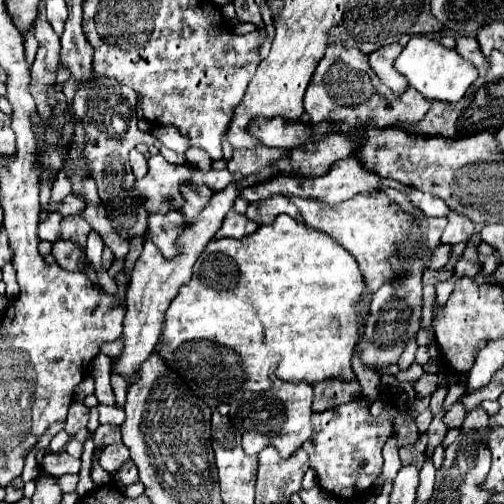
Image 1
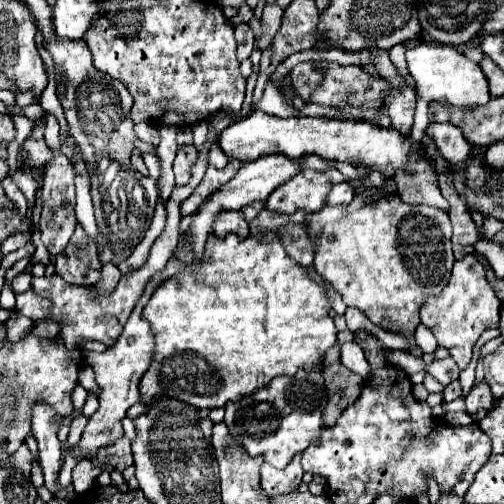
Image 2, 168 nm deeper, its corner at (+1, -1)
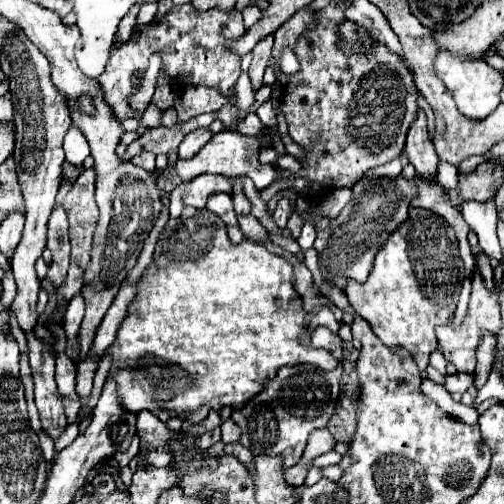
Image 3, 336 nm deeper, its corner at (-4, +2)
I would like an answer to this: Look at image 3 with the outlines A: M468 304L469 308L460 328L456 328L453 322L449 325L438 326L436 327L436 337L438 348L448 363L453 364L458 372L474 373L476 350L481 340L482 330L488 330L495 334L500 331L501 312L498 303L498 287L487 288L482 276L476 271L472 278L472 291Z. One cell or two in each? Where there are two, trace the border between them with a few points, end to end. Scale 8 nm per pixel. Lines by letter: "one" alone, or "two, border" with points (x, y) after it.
A: one

